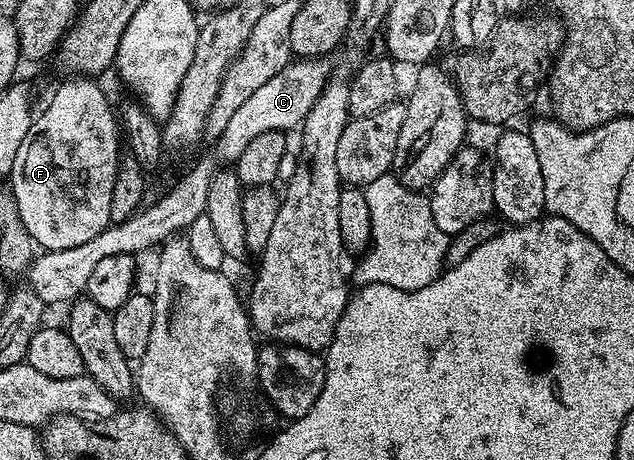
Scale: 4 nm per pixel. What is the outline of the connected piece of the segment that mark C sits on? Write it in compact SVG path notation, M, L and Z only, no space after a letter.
M328 58L297 59L266 81L262 87L234 112L222 135L214 140L213 155L203 156L161 199L135 212L123 222L107 227L90 241L69 249L42 252L32 260L27 270L28 286L37 293L46 306L68 304L86 292L88 279L95 266L104 257L139 255L149 247L156 247L206 214L210 182L219 170L219 161L234 163L245 148L261 133L300 128L305 117L317 101L317 97L330 82L332 73Z

